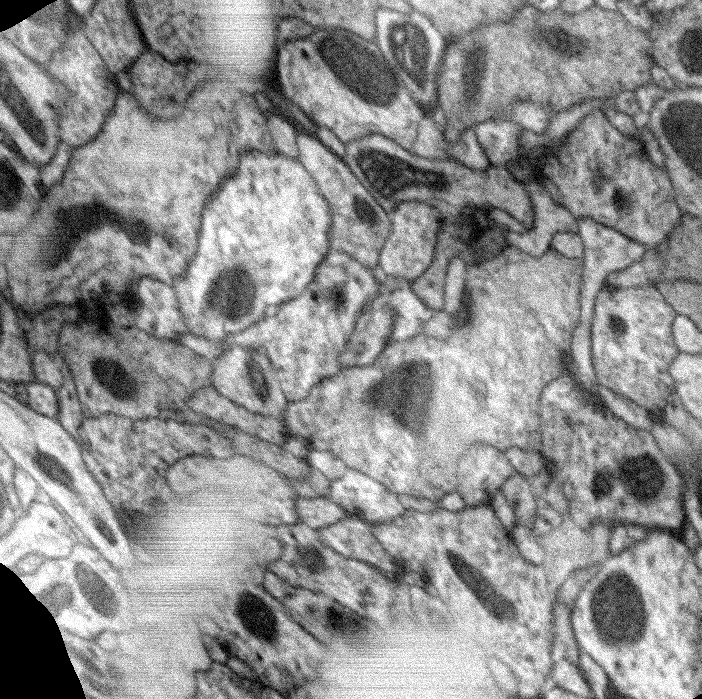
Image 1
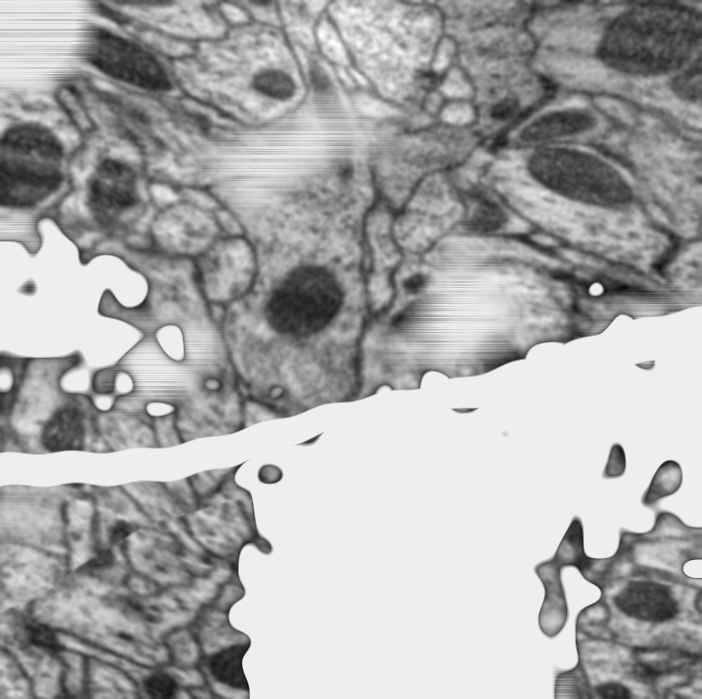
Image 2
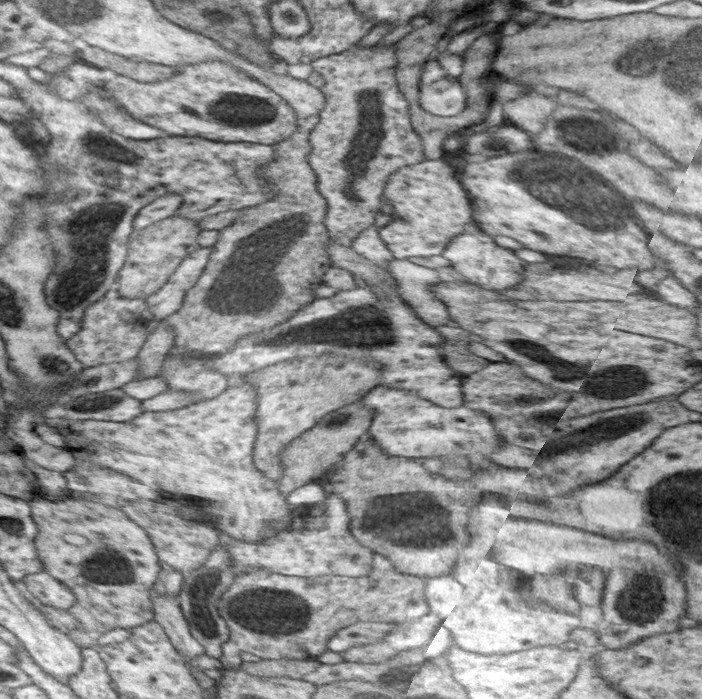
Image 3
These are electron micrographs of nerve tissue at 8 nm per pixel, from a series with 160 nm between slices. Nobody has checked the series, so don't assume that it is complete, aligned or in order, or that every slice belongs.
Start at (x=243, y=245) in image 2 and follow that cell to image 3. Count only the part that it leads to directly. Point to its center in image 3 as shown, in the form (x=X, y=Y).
(x=166, y=301)

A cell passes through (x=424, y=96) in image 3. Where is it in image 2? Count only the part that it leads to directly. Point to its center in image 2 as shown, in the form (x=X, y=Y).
(x=454, y=114)

